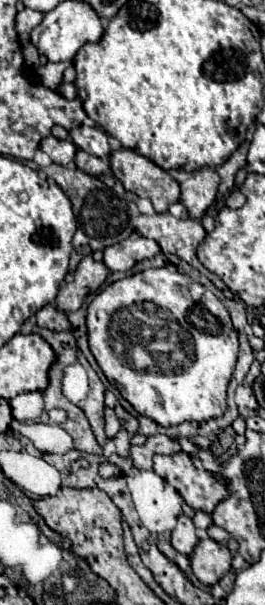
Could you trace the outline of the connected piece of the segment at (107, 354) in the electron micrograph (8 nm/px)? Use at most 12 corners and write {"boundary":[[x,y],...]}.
{"boundary":[[176,271],[100,291],[106,379],[162,427],[226,411],[238,333]]}

